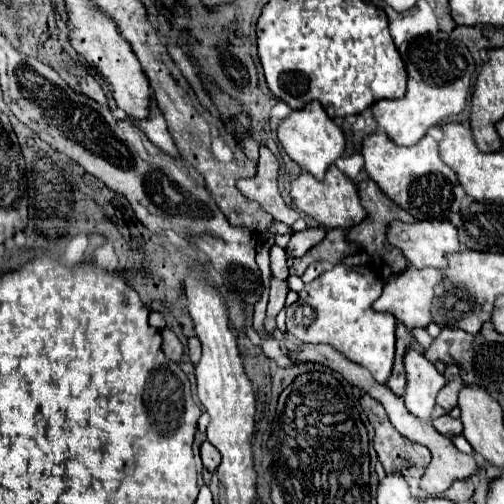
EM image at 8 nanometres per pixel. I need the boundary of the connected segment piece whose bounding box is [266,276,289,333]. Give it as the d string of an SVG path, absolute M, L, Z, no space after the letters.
M274 276L271 277L269 300L266 310L266 333L272 333L276 327L275 318L285 307L288 291L289 289L286 280L280 280Z

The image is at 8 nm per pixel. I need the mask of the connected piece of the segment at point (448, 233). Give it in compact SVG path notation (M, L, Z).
M392 221L388 227L388 241L398 247L406 259L418 267L436 267L436 269L446 269L448 267L448 253L458 253L460 251L460 241L458 241L458 231L450 221L424 221L424 223L402 223L402 221Z

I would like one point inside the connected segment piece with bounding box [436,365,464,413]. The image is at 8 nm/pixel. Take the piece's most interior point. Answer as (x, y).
(448, 397)

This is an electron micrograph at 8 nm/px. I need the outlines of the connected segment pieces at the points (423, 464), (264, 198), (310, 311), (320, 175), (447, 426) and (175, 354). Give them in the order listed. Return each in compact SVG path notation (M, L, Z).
M364 395L364 397L360 399L360 403L362 403L362 407L364 407L366 415L368 415L370 425L372 425L374 431L376 431L376 435L374 435L374 449L376 449L376 453L378 453L378 459L380 459L384 471L386 471L388 475L400 473L400 475L406 479L406 483L410 485L412 495L426 499L426 493L420 489L418 483L420 483L420 479L422 479L422 475L424 475L424 471L426 471L426 467L428 467L428 463L430 463L430 451L428 451L428 447L424 447L424 445L420 445L420 443L412 443L410 439L406 439L404 435L400 435L400 433L392 427L392 423L388 421L388 415L386 415L384 407L382 407L378 401L374 401L372 397Z
M260 145L258 175L254 179L238 181L236 187L244 197L264 207L264 211L268 211L276 221L290 227L300 215L296 209L290 209L284 203L278 189L278 171L280 171L280 161L276 159L276 155L266 145Z
M334 265L318 279L306 285L308 297L286 307L286 331L304 343L330 343L350 361L364 365L378 383L384 383L394 363L394 329L392 313L376 313L372 303L382 293L382 281L370 267Z
M312 101L308 103L304 109L300 111L292 111L278 127L278 139L282 143L282 147L286 149L286 153L308 173L312 173L318 181L324 179L326 169L338 159L342 157L344 149L346 149L346 137L342 133L340 127L336 127L336 123L332 119L328 119L326 111L322 109L320 103Z
M444 415L444 417L434 419L432 425L436 427L436 431L440 431L442 435L446 435L448 439L454 439L456 435L462 433L462 421L460 419L452 419L450 415Z
M164 327L162 329L162 339L164 339L164 343L162 343L162 349L164 349L164 353L172 359L172 361L180 361L182 359L182 355L184 355L184 345L180 343L180 339L176 337L176 333L170 329L170 327Z

